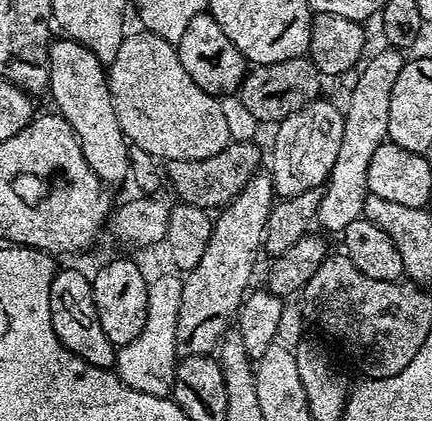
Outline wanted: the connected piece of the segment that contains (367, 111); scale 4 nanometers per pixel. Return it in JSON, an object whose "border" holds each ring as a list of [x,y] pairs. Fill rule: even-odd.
{"border":[[[384,48],[381,54],[370,58],[359,67],[355,75],[356,83],[348,94],[348,106],[343,107],[342,145],[338,147],[338,160],[334,160],[334,168],[323,187],[315,219],[319,229],[324,232],[343,232],[347,226],[354,224],[354,220],[362,217],[369,195],[366,172],[370,172],[370,160],[374,152],[388,137],[390,92],[394,92],[394,80],[398,80],[398,72],[402,72],[406,58],[395,48]]]}

